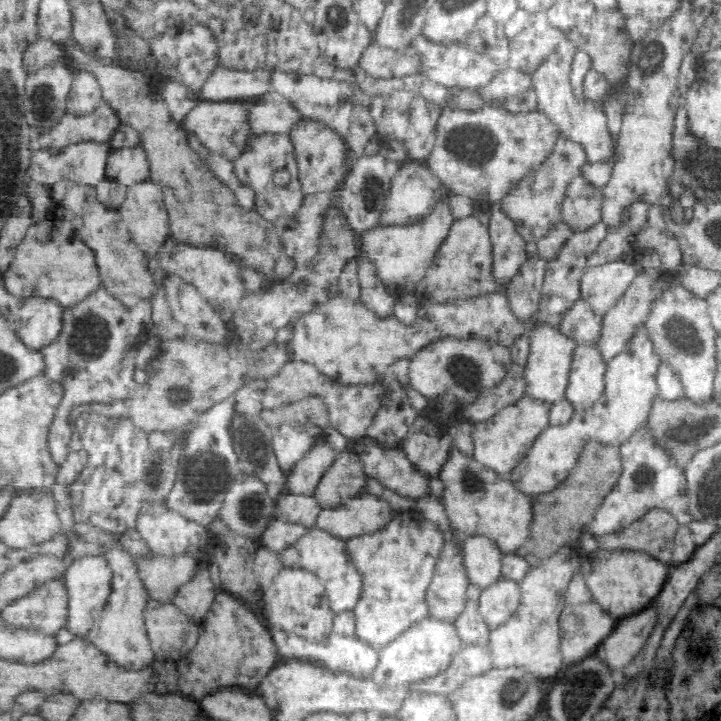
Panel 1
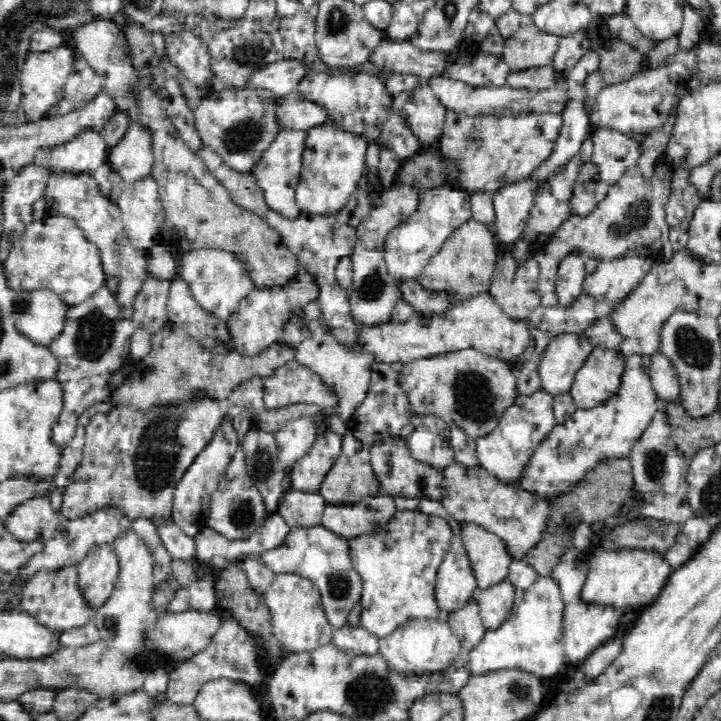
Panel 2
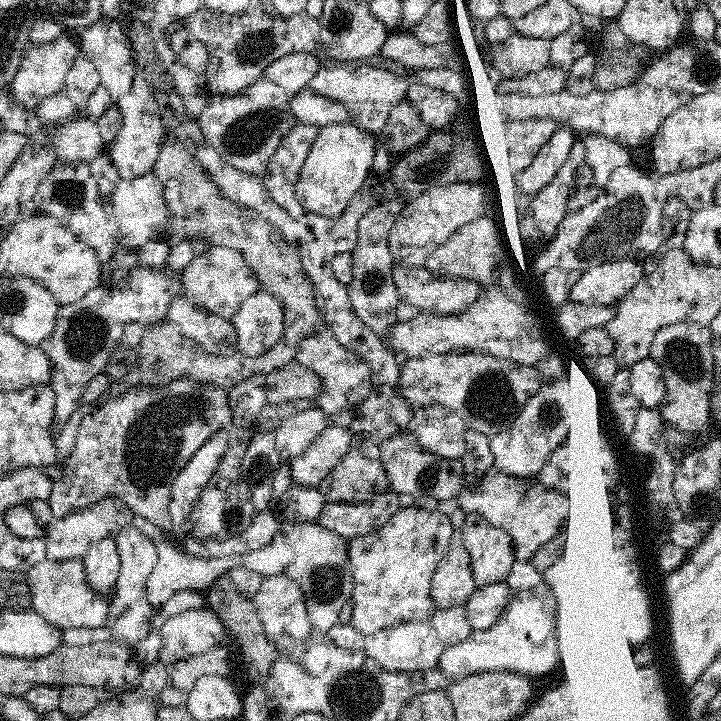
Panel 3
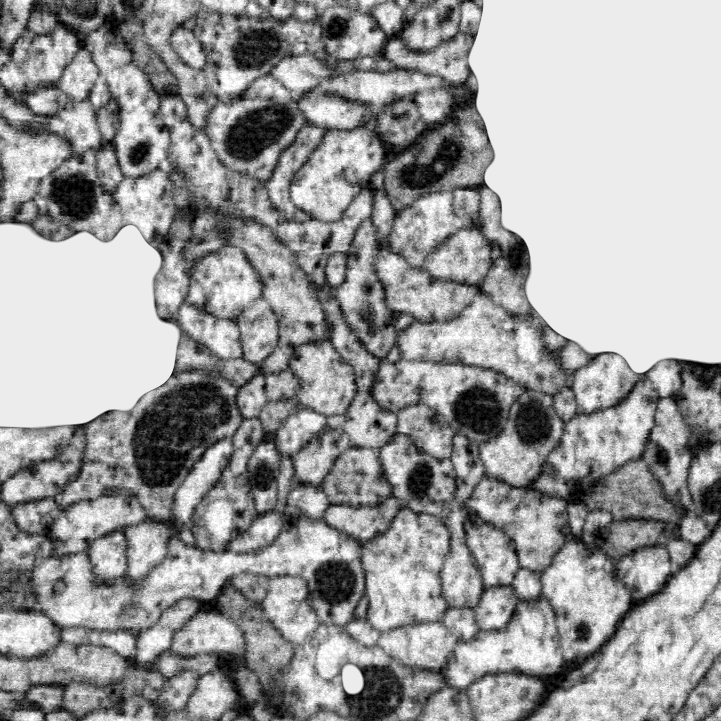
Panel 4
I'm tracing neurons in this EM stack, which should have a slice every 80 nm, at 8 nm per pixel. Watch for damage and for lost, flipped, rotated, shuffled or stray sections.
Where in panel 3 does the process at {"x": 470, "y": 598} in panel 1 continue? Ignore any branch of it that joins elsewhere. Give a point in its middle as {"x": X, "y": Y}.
{"x": 452, "y": 624}

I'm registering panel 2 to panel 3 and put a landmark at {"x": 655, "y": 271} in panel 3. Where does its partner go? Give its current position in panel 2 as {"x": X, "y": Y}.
{"x": 666, "y": 266}

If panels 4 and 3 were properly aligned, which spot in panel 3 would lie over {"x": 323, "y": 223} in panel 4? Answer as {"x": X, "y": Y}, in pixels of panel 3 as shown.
{"x": 325, "y": 220}

